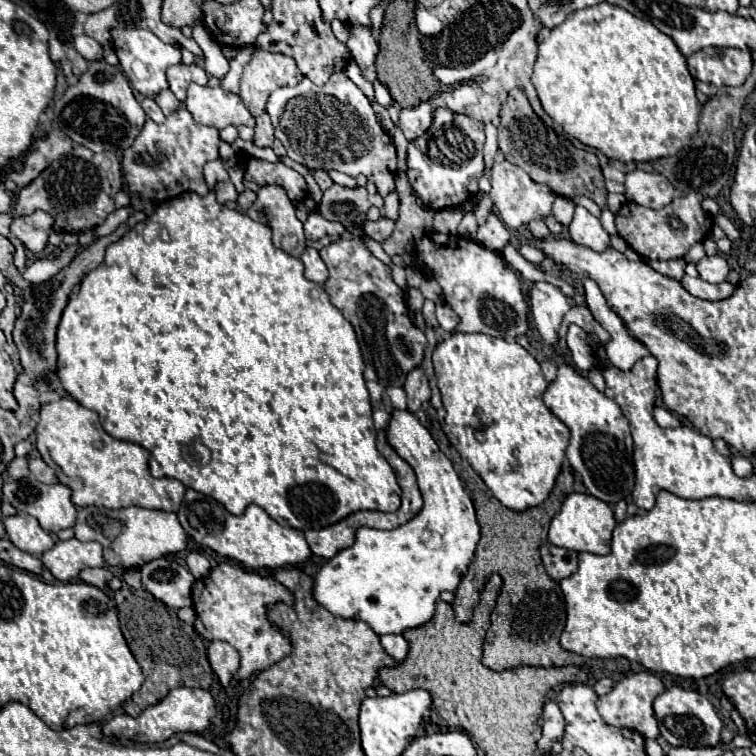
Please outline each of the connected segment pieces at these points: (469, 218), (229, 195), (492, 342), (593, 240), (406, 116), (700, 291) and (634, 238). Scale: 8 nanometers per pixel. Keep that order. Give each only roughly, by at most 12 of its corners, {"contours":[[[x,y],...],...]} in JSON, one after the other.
{"contours":[[[473,212],[464,214],[461,237],[474,239],[478,224]],[[230,180],[218,182],[214,188],[220,204],[238,198]],[[516,342],[432,362],[444,432],[506,508],[548,498],[570,430]],[[584,206],[574,208],[568,234],[596,252],[610,246],[608,232]],[[432,96],[416,108],[400,112],[408,140],[422,136],[434,122],[444,98]],[[686,276],[680,284],[696,298],[724,300],[734,292],[730,282],[710,284]],[[700,194],[626,202],[618,234],[640,256],[682,258],[710,234]]]}

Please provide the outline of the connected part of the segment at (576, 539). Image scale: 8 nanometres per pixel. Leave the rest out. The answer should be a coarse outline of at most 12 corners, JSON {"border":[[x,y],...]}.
{"border":[[574,492],[548,538],[566,550],[608,554],[610,504]]}

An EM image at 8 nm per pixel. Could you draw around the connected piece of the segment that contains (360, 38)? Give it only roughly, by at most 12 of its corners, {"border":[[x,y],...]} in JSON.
{"border":[[352,26],[346,46],[362,72],[374,66],[378,42],[368,26]]}

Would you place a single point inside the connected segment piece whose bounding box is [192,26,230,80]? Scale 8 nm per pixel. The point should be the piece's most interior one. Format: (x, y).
(216, 64)

